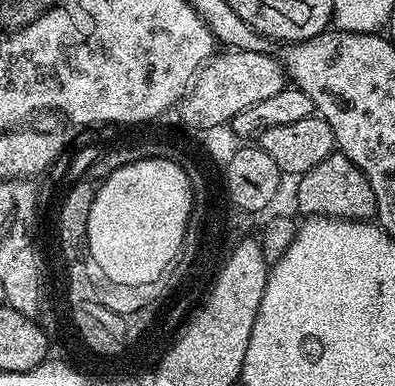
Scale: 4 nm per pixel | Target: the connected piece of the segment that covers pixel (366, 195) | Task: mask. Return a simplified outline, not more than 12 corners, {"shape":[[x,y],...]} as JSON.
{"shape":[[348,156],[297,179],[302,216],[365,222],[376,192]]}

